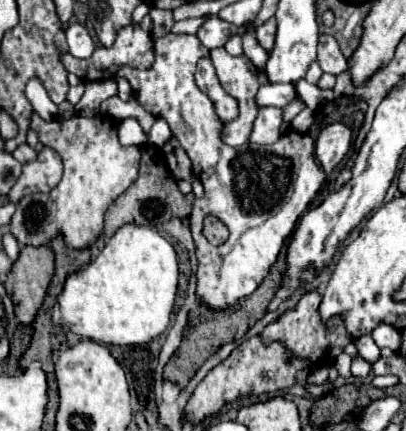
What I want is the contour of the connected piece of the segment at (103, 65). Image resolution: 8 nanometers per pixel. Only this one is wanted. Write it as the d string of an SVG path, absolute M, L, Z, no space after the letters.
M130 24L126 28L122 28L122 32L118 32L118 38L116 42L112 44L112 48L96 48L94 54L84 62L84 60L78 60L78 58L72 58L68 52L66 52L66 38L64 38L64 30L60 30L56 34L56 44L58 48L62 50L62 64L68 72L74 72L78 74L82 80L108 80L112 78L118 68L122 66L132 66L132 68L150 68L150 64L154 64L154 48L152 48L152 36L150 32L142 30L138 24Z

